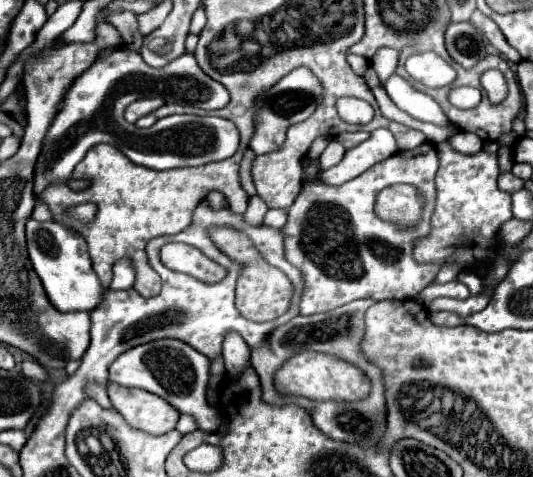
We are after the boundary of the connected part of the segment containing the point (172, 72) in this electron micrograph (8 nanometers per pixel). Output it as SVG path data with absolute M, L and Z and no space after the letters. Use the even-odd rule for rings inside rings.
M116 50L76 78L56 114L36 162L36 186L68 180L74 166L96 144L112 144L134 164L152 170L200 166L230 158L238 148L238 130L230 120L216 116L166 116L146 130L138 130L122 118L124 108L140 98L164 98L166 102L218 110L228 104L228 90L200 70L194 54L184 52L160 70L148 66L134 50ZM154 136L154 140L146 140ZM200 154L200 158L198 158Z

